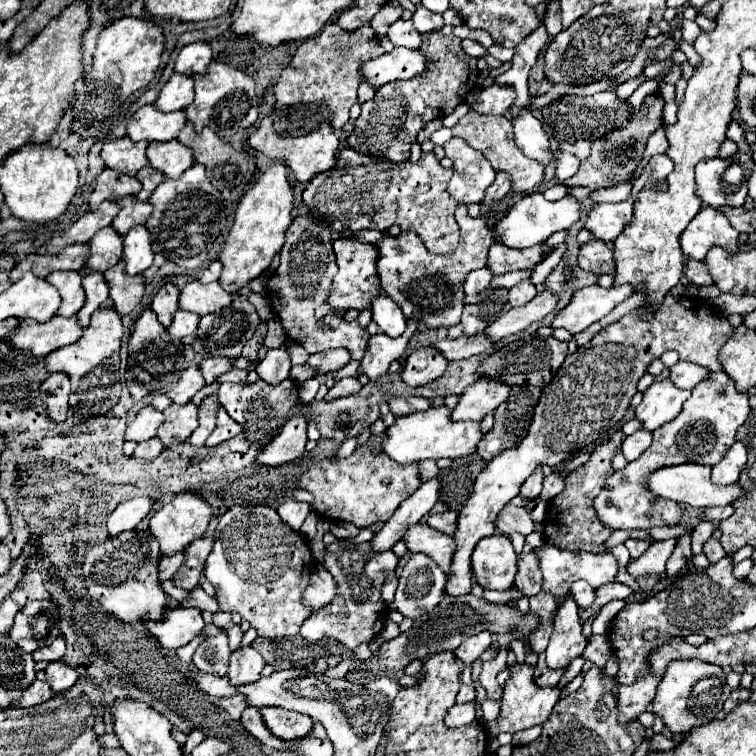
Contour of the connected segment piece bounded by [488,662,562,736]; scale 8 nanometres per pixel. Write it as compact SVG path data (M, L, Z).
M518 662L514 666L508 666L510 670L510 678L506 680L506 686L504 686L504 696L502 696L502 706L500 706L500 718L492 724L488 724L488 732L492 736L496 736L498 732L520 732L520 730L526 730L530 726L536 726L536 724L544 724L546 718L550 716L554 704L558 702L560 698L560 688L558 686L538 686L534 680L532 680L532 666L526 664L526 662Z

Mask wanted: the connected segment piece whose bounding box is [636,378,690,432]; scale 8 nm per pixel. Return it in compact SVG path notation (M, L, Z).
M668 378L662 382L654 382L644 392L644 400L636 406L636 418L642 420L644 430L652 432L662 424L674 420L688 396L690 390L676 388Z

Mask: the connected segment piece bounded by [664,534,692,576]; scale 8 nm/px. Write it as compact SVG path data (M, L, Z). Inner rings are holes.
M686 534L686 536L682 536L680 540L678 540L678 544L676 544L676 548L674 548L674 552L672 552L672 558L666 562L666 576L676 576L676 574L680 574L686 566L688 566L688 562L692 560L692 550L690 550L690 534Z

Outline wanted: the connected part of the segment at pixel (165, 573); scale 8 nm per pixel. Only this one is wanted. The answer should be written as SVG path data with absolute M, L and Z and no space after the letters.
M178 552L178 554L172 554L170 558L162 558L160 560L160 580L164 582L164 580L170 580L174 574L176 574L176 570L178 570L178 566L182 566L182 558L184 558L184 552Z

